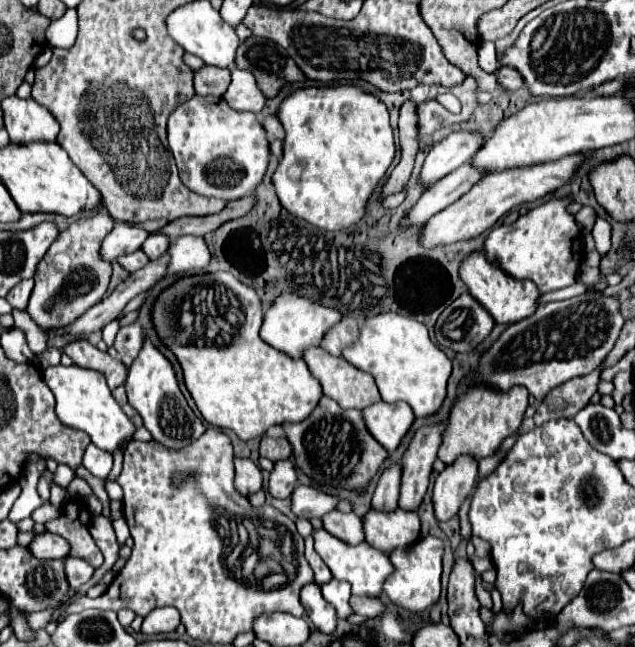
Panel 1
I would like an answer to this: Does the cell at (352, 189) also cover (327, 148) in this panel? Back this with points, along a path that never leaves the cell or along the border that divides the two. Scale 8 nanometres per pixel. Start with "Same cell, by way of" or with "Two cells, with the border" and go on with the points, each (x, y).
Same cell, by way of (340, 169)

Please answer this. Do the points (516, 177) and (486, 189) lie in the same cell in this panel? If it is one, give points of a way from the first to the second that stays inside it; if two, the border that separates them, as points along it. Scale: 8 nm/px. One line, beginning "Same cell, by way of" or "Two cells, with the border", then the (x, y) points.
Same cell, by way of (501, 182)

